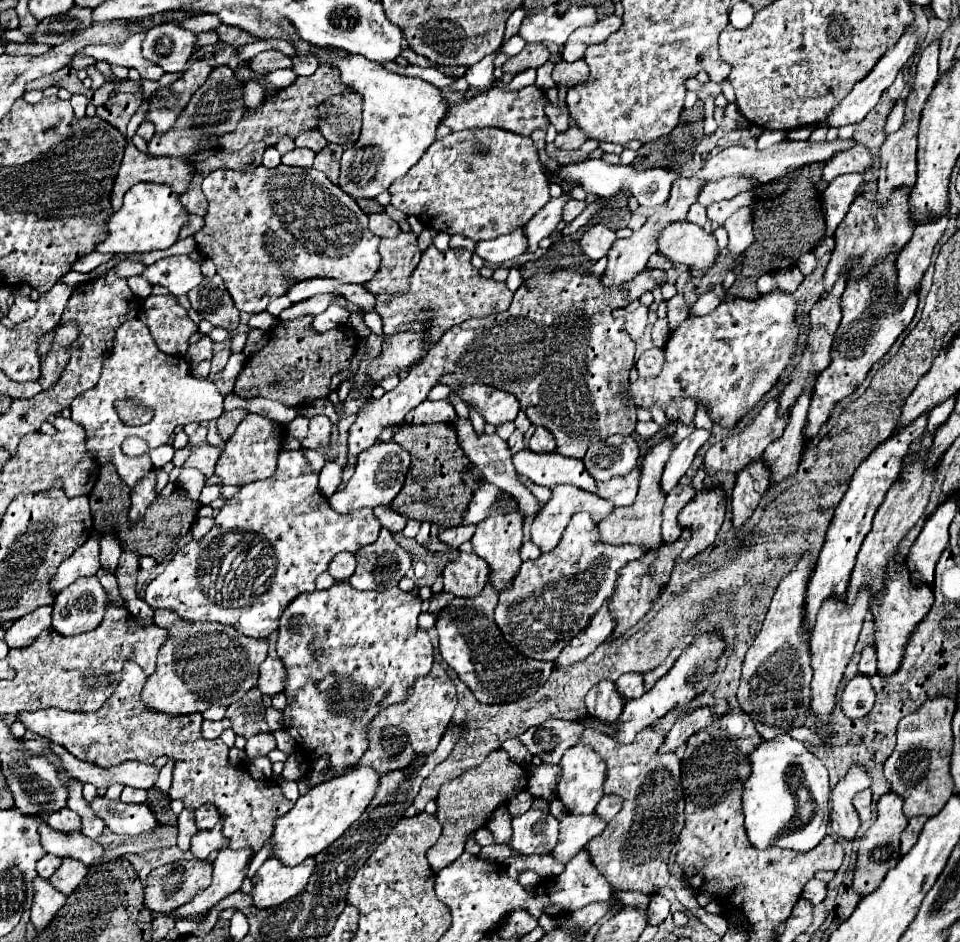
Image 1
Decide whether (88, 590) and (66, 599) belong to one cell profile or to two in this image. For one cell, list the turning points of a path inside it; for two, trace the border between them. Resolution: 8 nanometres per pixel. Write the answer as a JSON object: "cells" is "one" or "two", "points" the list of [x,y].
{"cells":"one","points":[[76,593]]}

